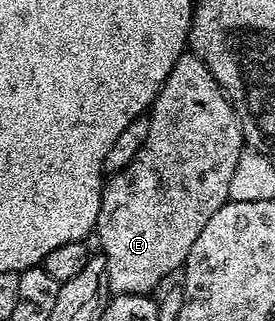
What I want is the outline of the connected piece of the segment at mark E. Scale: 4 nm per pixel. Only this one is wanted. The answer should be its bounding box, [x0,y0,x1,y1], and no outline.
[95,52,243,294]

